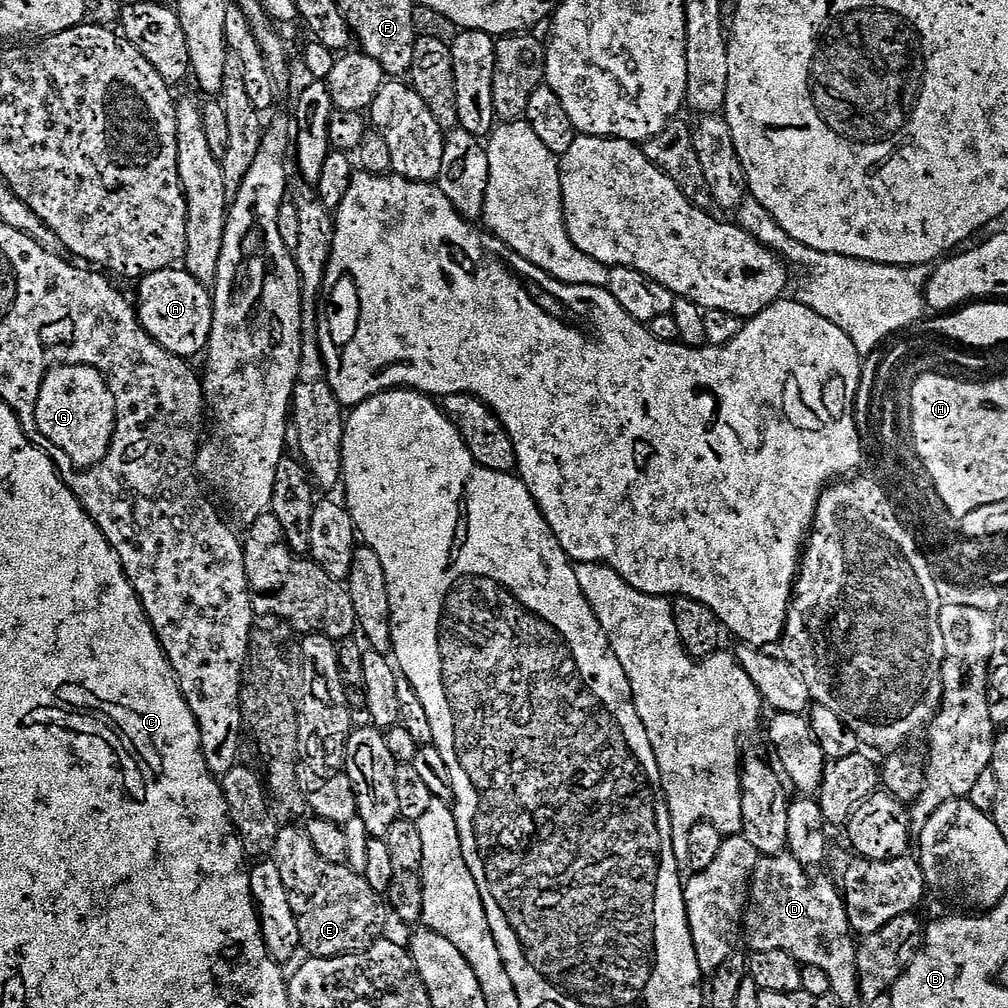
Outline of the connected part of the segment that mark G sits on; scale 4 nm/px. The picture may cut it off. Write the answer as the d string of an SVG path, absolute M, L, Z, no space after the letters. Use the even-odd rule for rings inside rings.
M59 363L49 368L44 376L36 399L36 432L44 435L58 451L64 452L71 468L95 466L102 454L110 454L106 446L114 442L114 434L129 435L127 423L112 424L118 404L108 390L110 384L103 372L87 364ZM92 432L100 436L100 440L96 440L96 452L92 452Z

